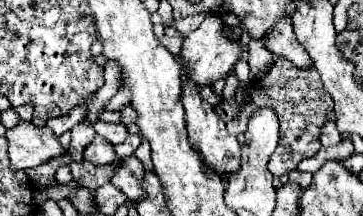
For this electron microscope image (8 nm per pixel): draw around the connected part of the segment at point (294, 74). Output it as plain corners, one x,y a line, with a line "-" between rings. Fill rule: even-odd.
278,58
272,64
272,68
266,72
266,76
250,80
248,96
250,98
244,104
242,112
234,120
230,120
226,124
226,128
230,134
238,136
238,134
246,132
248,118
258,108
272,108
280,122
280,142
268,162
268,170
274,176
284,176
284,174
296,170
296,166
304,158
310,158
320,150
320,130
326,124
326,114
334,108
334,104
332,104
332,96
328,96
328,92
324,92
320,74
316,72
314,66
302,70
302,68
296,68
292,62
288,62
286,58

